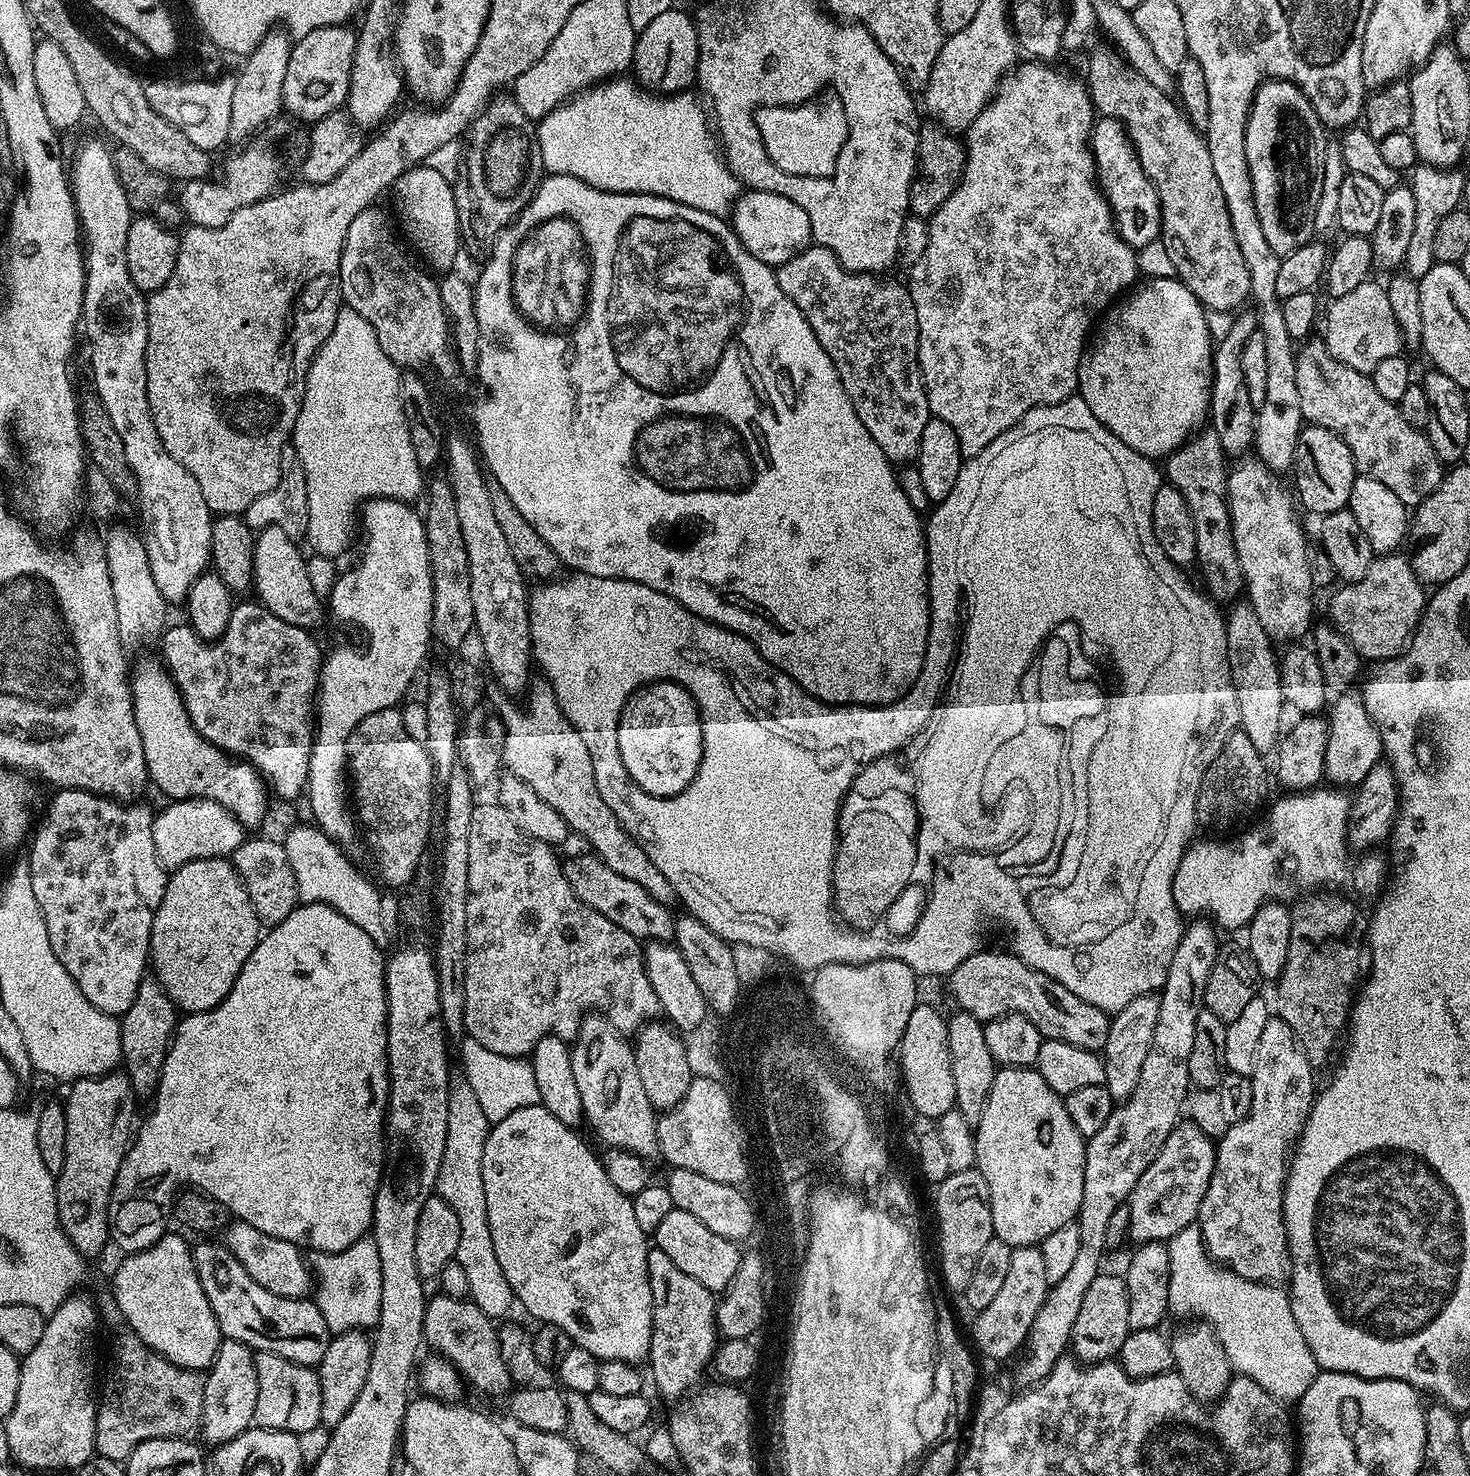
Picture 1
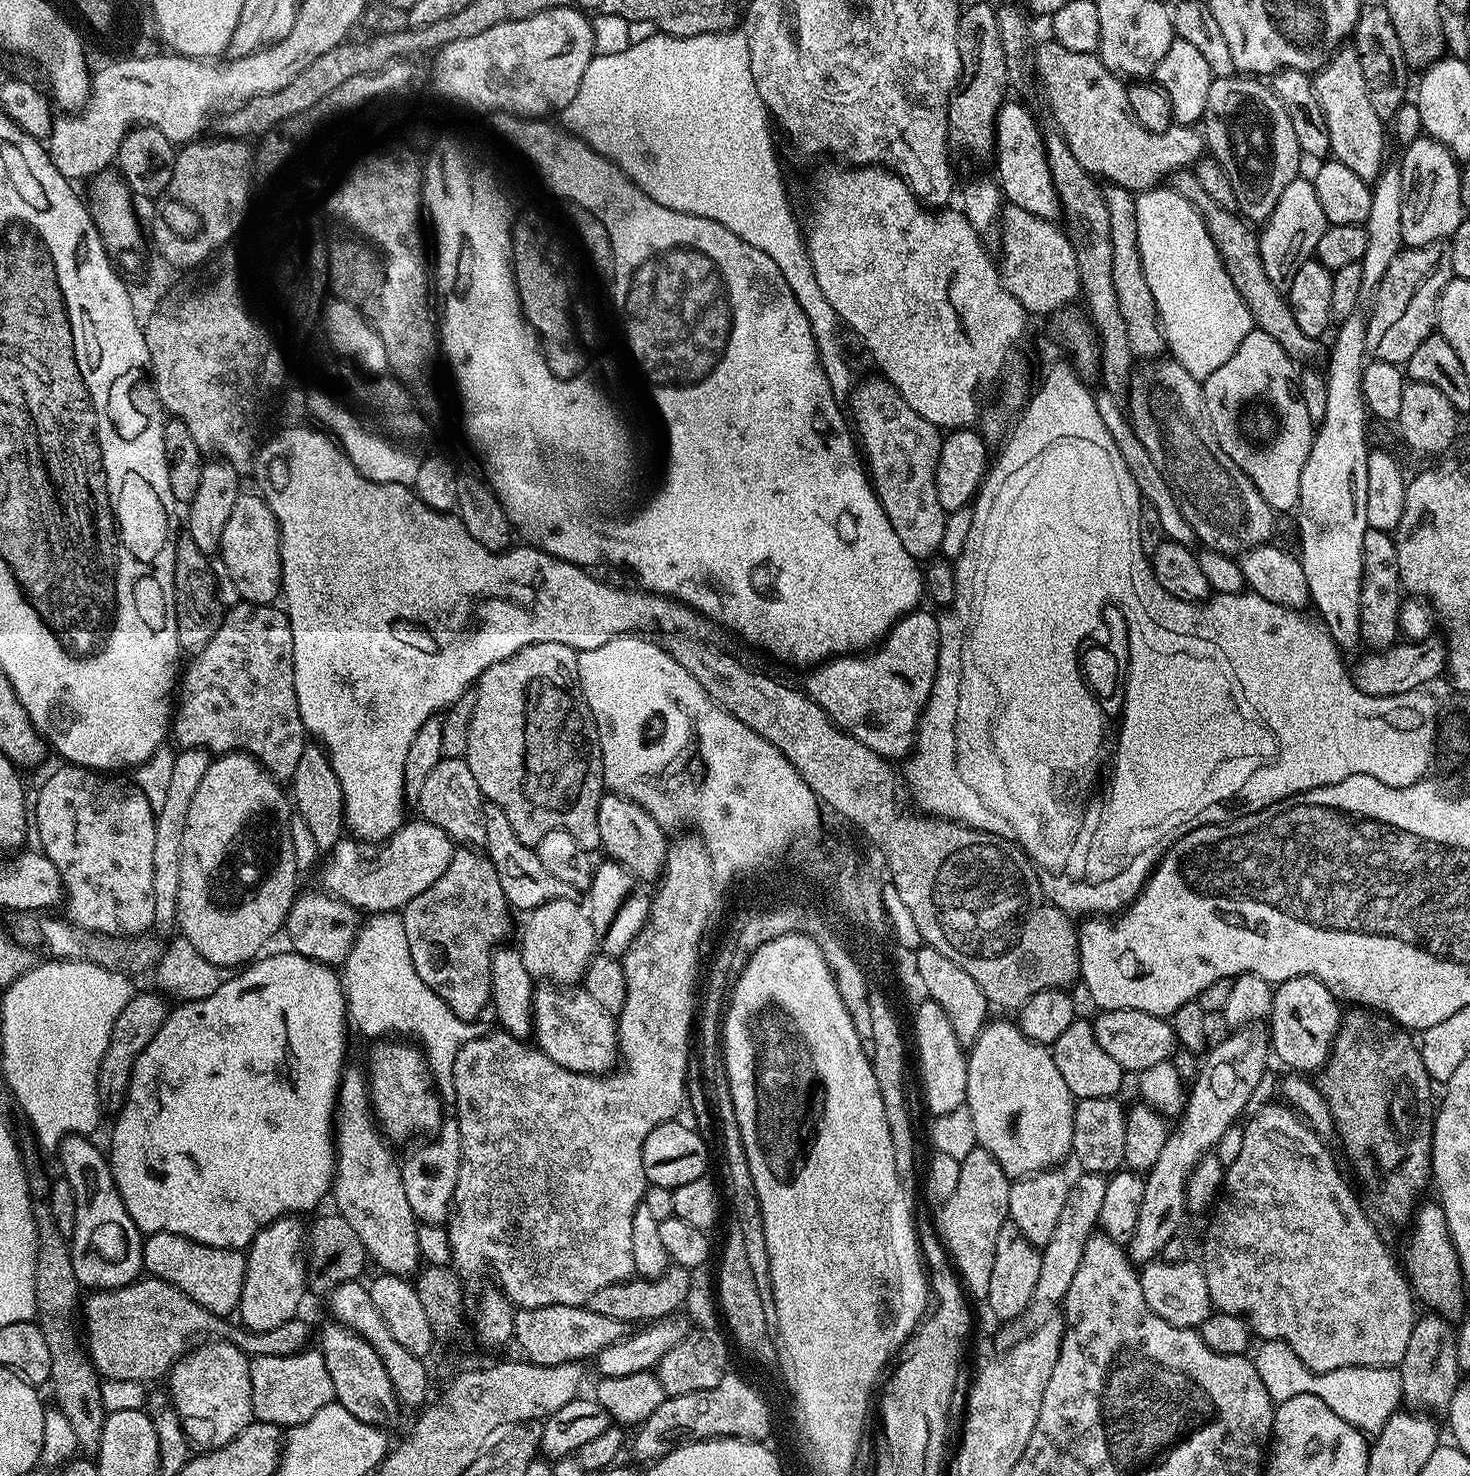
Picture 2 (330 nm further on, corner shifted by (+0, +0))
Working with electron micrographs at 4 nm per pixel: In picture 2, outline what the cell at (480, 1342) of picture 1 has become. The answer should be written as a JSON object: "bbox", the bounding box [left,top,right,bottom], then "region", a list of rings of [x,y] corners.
{"bbox":[330,1066,422,1278],"region":[[[352,1066],[345,1067],[343,1076],[340,1077],[340,1090],[336,1093],[336,1110],[334,1113],[334,1143],[336,1145],[336,1174],[332,1177],[332,1186],[330,1189],[330,1200],[336,1203],[335,1211],[342,1218],[346,1218],[346,1222],[350,1222],[350,1227],[356,1231],[358,1238],[362,1238],[362,1246],[368,1251],[371,1263],[377,1264],[377,1269],[383,1270],[390,1276],[402,1276],[405,1278],[411,1277],[413,1273],[421,1267],[422,1261],[420,1258],[420,1251],[418,1250],[418,1234],[416,1229],[418,1221],[414,1210],[410,1210],[410,1201],[406,1199],[406,1190],[402,1186],[402,1174],[400,1169],[402,1167],[401,1161],[396,1160],[396,1156],[391,1152],[389,1141],[386,1139],[383,1132],[380,1131],[380,1125],[376,1123],[376,1117],[372,1110],[372,1095],[368,1093],[368,1082],[363,1071],[360,1072]]]}

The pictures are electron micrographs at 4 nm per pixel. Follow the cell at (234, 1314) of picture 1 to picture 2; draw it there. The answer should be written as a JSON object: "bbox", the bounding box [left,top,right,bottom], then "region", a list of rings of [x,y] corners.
{"bbox":[143,1232,245,1318],"region":[[[154,1232],[144,1240],[143,1271],[170,1282],[182,1290],[182,1294],[198,1302],[198,1306],[221,1318],[231,1317],[231,1312],[233,1315],[240,1307],[245,1259],[245,1253],[241,1249],[206,1246],[197,1240],[169,1232]]]}

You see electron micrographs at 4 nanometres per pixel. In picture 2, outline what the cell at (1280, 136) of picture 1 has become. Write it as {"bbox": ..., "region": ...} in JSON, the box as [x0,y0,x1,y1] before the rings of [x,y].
{"bbox":[1202,74,1302,222],"region":[[[1248,74],[1217,76],[1206,94],[1202,135],[1207,151],[1224,167],[1236,195],[1236,208],[1245,221],[1263,222],[1270,218],[1282,190],[1297,179],[1302,161],[1298,138],[1286,106],[1263,79]]]}

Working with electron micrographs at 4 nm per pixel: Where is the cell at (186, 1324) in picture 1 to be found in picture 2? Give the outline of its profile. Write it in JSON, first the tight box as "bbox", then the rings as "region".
{"bbox":[166,1338,254,1450],"region":[[[219,1338],[209,1339],[196,1347],[181,1356],[168,1373],[166,1391],[172,1397],[189,1445],[196,1447],[197,1444],[197,1449],[211,1450],[229,1444],[254,1419],[250,1357],[238,1346]]]}

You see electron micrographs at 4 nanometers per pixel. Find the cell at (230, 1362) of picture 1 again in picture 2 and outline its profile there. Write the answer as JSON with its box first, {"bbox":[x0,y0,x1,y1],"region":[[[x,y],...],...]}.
{"bbox":[239,1215,306,1332],"region":[[[295,1215],[279,1216],[252,1239],[246,1249],[244,1285],[240,1291],[239,1323],[251,1332],[274,1330],[282,1322],[297,1319],[304,1300],[306,1271],[306,1228]]]}

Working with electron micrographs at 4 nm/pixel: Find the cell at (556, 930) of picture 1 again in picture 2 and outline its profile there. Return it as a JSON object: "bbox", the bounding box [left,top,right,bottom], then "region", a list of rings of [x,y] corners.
{"bbox":[403,846,512,1021],"region":[[[468,846],[453,851],[446,874],[403,908],[406,942],[410,942],[414,970],[418,970],[418,978],[422,978],[458,1018],[475,1021],[475,1016],[489,1007],[492,954],[507,941],[504,939],[512,928],[511,914],[492,861],[483,851]]]}

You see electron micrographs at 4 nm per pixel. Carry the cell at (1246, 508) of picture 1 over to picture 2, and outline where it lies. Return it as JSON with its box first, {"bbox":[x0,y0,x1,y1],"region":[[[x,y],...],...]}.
{"bbox":[1126,358,1277,554],"region":[[[1152,358],[1141,364],[1144,365],[1132,373],[1132,385],[1126,395],[1126,415],[1132,422],[1134,434],[1138,434],[1138,442],[1146,446],[1146,454],[1154,458],[1154,466],[1158,466],[1166,478],[1182,514],[1186,514],[1186,522],[1192,527],[1191,535],[1197,536],[1205,549],[1227,554],[1243,554],[1269,543],[1277,523],[1274,509],[1258,494],[1250,477],[1232,461],[1230,454],[1222,450],[1208,421],[1201,381],[1186,374],[1184,367],[1171,358]]]}

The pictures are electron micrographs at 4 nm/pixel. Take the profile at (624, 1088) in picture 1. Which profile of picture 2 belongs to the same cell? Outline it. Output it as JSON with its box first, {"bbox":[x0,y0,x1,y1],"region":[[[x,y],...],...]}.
{"bbox":[518,899,598,986],"region":[[[575,899],[551,900],[542,906],[531,909],[527,913],[528,921],[524,924],[524,933],[520,936],[518,947],[522,954],[522,962],[528,973],[537,981],[551,982],[557,986],[576,986],[583,981],[584,971],[593,956],[598,952],[598,941],[594,934],[591,915],[586,911],[583,903],[575,904]]]}

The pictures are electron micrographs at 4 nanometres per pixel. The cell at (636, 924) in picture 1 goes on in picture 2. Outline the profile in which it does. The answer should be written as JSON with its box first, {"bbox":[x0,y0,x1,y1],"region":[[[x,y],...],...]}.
{"bbox":[483,803,574,910],"region":[[[485,803],[484,821],[486,822],[486,842],[483,847],[498,874],[502,894],[506,894],[509,905],[513,909],[531,910],[551,900],[567,900],[573,895],[574,890],[566,886],[566,882],[554,878],[554,874],[550,874],[550,870],[542,866],[535,847],[518,842],[518,834],[514,834],[506,814],[502,814],[499,806]]]}

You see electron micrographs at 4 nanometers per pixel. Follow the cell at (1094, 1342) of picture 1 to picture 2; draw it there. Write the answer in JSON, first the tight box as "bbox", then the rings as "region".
{"bbox":[1126,1026,1270,1266],"region":[[[1260,1026],[1238,1028],[1227,1033],[1225,1040],[1211,1045],[1191,1081],[1192,1093],[1186,1096],[1182,1113],[1169,1131],[1160,1157],[1145,1175],[1141,1205],[1135,1222],[1134,1234],[1126,1245],[1128,1258],[1133,1265],[1143,1266],[1159,1257],[1168,1240],[1174,1238],[1186,1215],[1186,1183],[1200,1159],[1215,1149],[1229,1126],[1245,1115],[1244,1107],[1252,1100],[1264,1067],[1270,1060],[1270,1036]]]}

